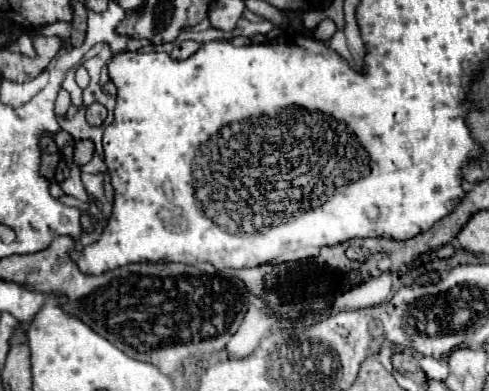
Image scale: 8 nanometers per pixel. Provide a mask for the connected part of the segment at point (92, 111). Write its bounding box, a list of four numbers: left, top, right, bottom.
[87,103,107,125]

